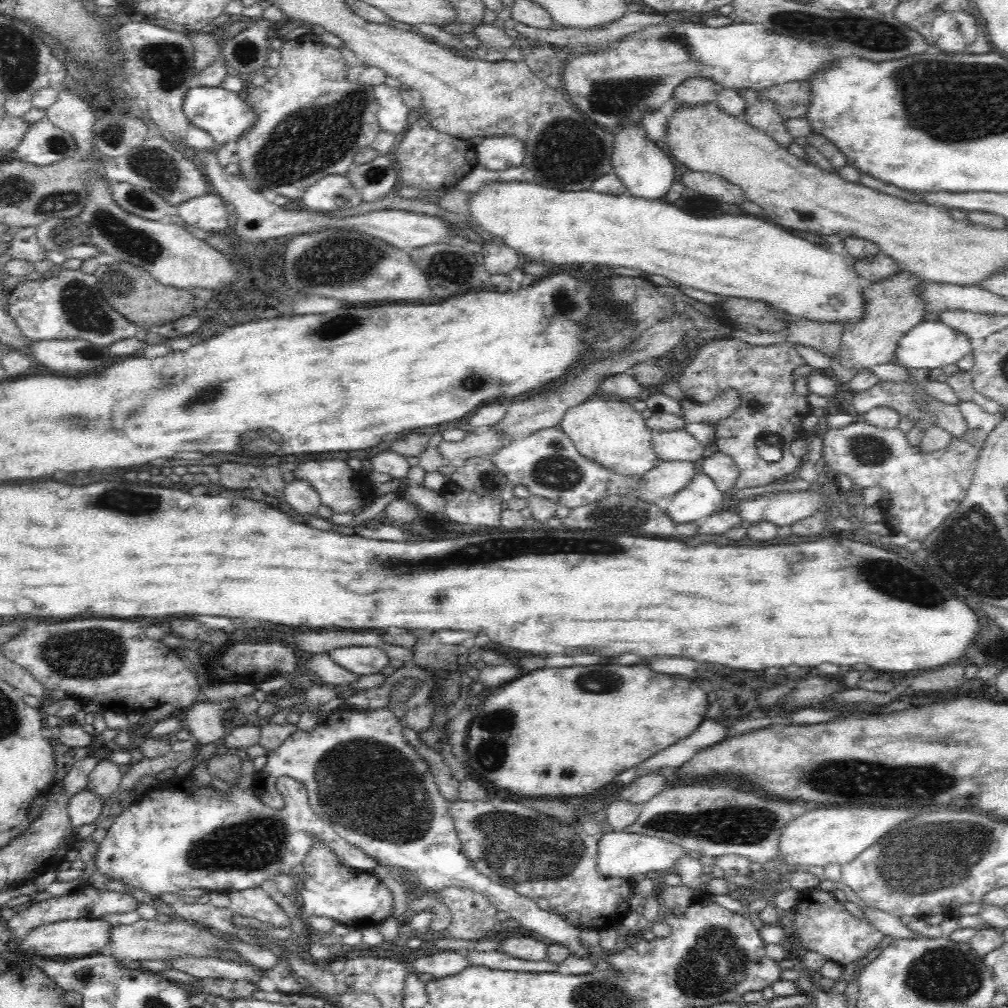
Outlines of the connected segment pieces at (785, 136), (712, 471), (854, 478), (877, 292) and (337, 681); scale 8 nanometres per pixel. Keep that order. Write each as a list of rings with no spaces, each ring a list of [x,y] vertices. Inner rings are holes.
[[[766,99],[758,100],[754,107],[747,108],[742,118],[752,126],[764,131],[782,147],[790,146],[793,142],[792,137],[784,127],[785,120],[778,115],[774,105]]]
[[[715,449],[704,457],[702,473],[712,478],[723,493],[734,490],[739,476],[733,461]]]
[[[972,402],[959,404],[959,410],[966,422],[967,432],[962,437],[953,437],[952,441],[942,450],[933,452],[922,452],[919,446],[911,445],[907,434],[897,428],[878,428],[864,420],[855,419],[852,424],[845,428],[829,428],[822,434],[824,440],[824,462],[838,475],[850,478],[852,484],[860,488],[868,486],[879,486],[882,488],[881,500],[878,502],[880,513],[882,513],[883,523],[888,527],[891,534],[904,534],[908,540],[918,540],[922,542],[926,536],[936,530],[944,518],[954,512],[960,504],[960,500],[966,496],[966,490],[970,486],[973,477],[973,468],[982,450],[983,444],[992,430],[1002,422],[1001,415],[992,415]]]
[[[902,271],[891,279],[869,284],[863,289],[862,316],[858,320],[844,322],[843,326],[838,354],[844,368],[863,370],[876,364],[892,363],[898,340],[916,324],[929,318],[924,314],[924,303],[916,295],[916,284],[919,283],[910,275],[909,272]]]
[[[326,652],[300,656],[301,670],[306,670],[318,676],[326,685],[348,685],[354,683],[357,674],[354,674],[336,664]]]

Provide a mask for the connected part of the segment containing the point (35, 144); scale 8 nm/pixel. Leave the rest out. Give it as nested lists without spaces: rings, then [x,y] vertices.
[[[47,116],[30,124],[15,148],[18,160],[36,166],[46,166],[65,158],[75,158],[75,153],[74,137],[56,128]]]

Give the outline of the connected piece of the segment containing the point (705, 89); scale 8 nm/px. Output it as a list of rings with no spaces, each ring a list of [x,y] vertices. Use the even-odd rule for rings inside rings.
[[[693,78],[685,80],[674,91],[669,112],[675,113],[680,107],[697,107],[716,102],[723,86],[712,80]]]

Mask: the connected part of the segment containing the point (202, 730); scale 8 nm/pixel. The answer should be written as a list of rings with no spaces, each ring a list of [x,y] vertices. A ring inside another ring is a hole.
[[[201,701],[186,711],[185,720],[182,724],[190,735],[194,736],[198,745],[204,746],[219,743],[224,738],[224,724],[222,714],[231,702],[214,703]]]

